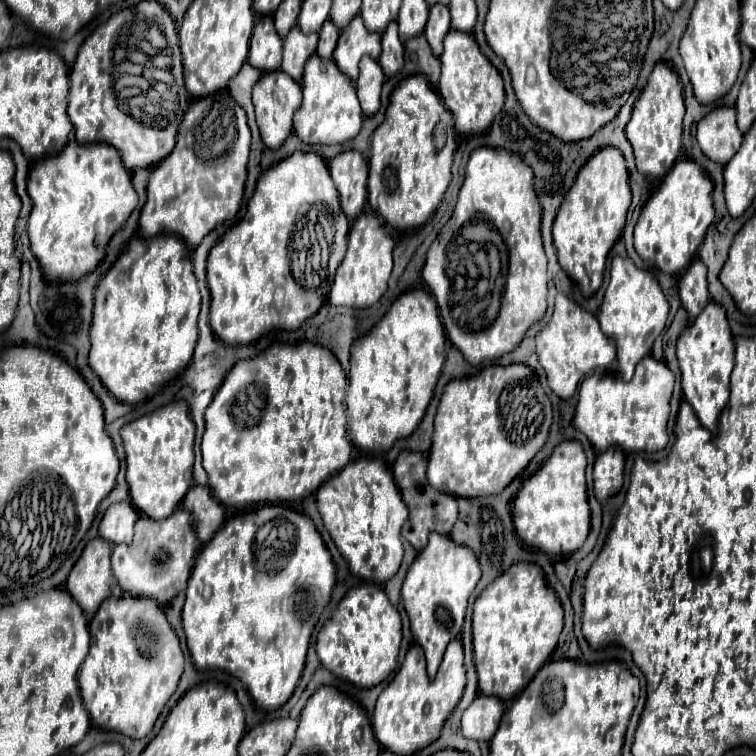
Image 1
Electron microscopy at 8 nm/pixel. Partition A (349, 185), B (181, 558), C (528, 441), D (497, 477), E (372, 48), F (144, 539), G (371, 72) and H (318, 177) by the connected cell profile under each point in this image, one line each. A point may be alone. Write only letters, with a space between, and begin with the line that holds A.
A
B F
C D
E
G
H

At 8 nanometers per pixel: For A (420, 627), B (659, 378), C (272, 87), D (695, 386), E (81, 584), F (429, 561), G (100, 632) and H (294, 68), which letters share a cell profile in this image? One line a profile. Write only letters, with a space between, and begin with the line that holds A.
A F
B
C
D
E
G
H

